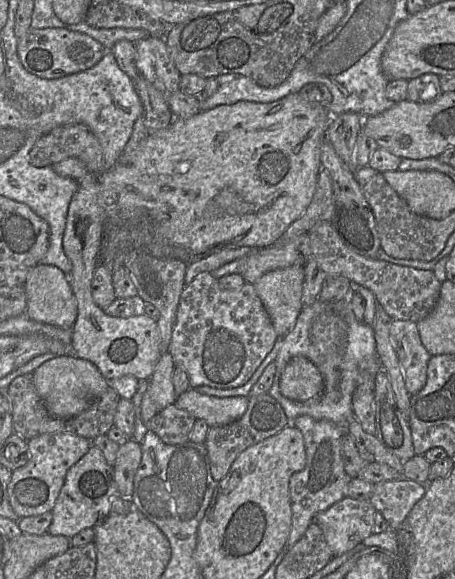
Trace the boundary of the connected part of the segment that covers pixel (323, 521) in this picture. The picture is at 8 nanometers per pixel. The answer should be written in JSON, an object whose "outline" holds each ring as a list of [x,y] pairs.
{"outline":[[[346,496],[326,510],[318,513],[312,522],[321,528],[333,555],[339,556],[353,549],[356,545],[362,543],[365,538],[373,534],[376,512],[377,510],[369,500],[356,500]]]}

